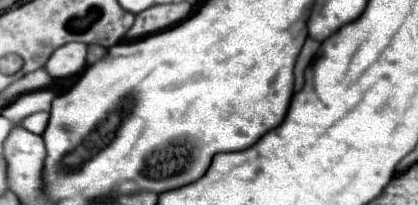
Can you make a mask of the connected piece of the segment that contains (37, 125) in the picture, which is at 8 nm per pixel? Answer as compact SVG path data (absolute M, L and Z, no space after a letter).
M35 113L35 115L29 115L27 119L23 119L19 125L23 125L27 131L41 131L47 127L47 121L49 121L49 113Z

